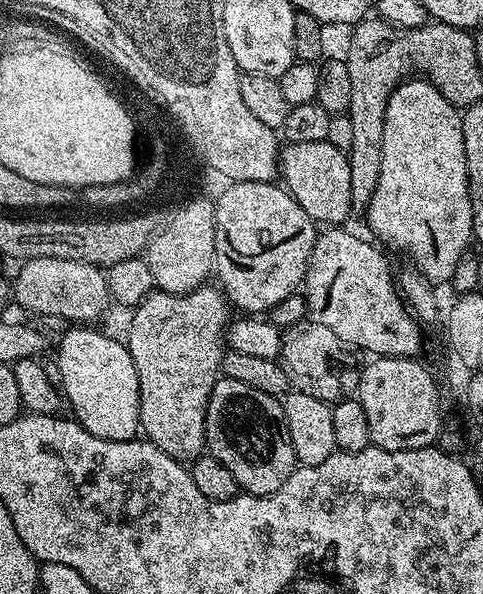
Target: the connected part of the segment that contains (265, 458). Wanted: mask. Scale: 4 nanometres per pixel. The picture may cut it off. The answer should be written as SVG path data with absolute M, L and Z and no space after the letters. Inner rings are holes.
M223 376L216 379L210 392L204 440L207 453L230 468L230 476L234 476L237 487L246 494L266 496L278 492L298 465L281 399Z

